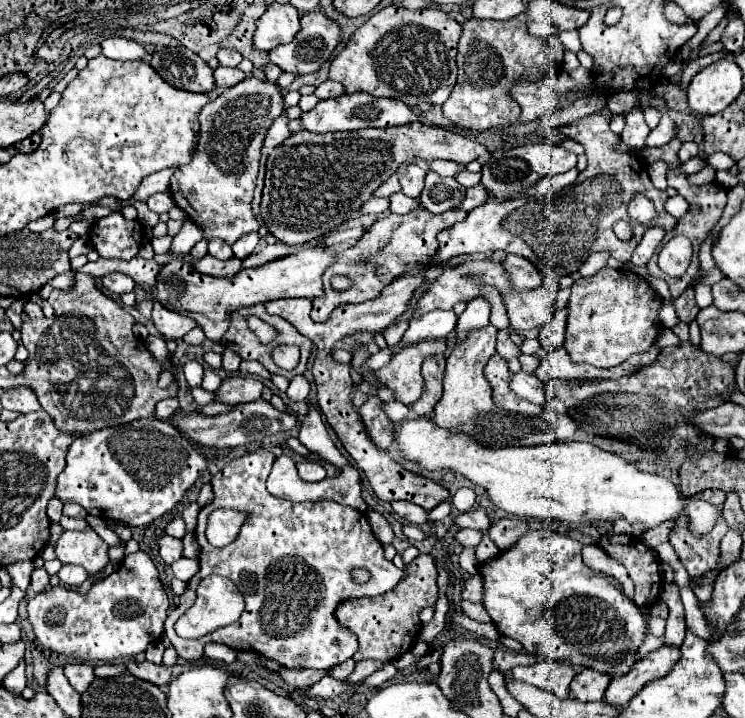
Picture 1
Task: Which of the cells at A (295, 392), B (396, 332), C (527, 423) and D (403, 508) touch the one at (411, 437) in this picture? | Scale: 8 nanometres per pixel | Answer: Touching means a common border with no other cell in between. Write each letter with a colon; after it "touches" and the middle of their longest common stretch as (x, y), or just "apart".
A: apart
B: apart
C: touches (486, 446)
D: apart

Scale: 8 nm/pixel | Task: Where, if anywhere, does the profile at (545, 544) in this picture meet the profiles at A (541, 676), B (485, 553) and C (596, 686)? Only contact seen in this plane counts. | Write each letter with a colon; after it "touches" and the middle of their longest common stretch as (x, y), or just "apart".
A: touches (558, 660)
B: touches (491, 558)
C: touches (597, 670)

